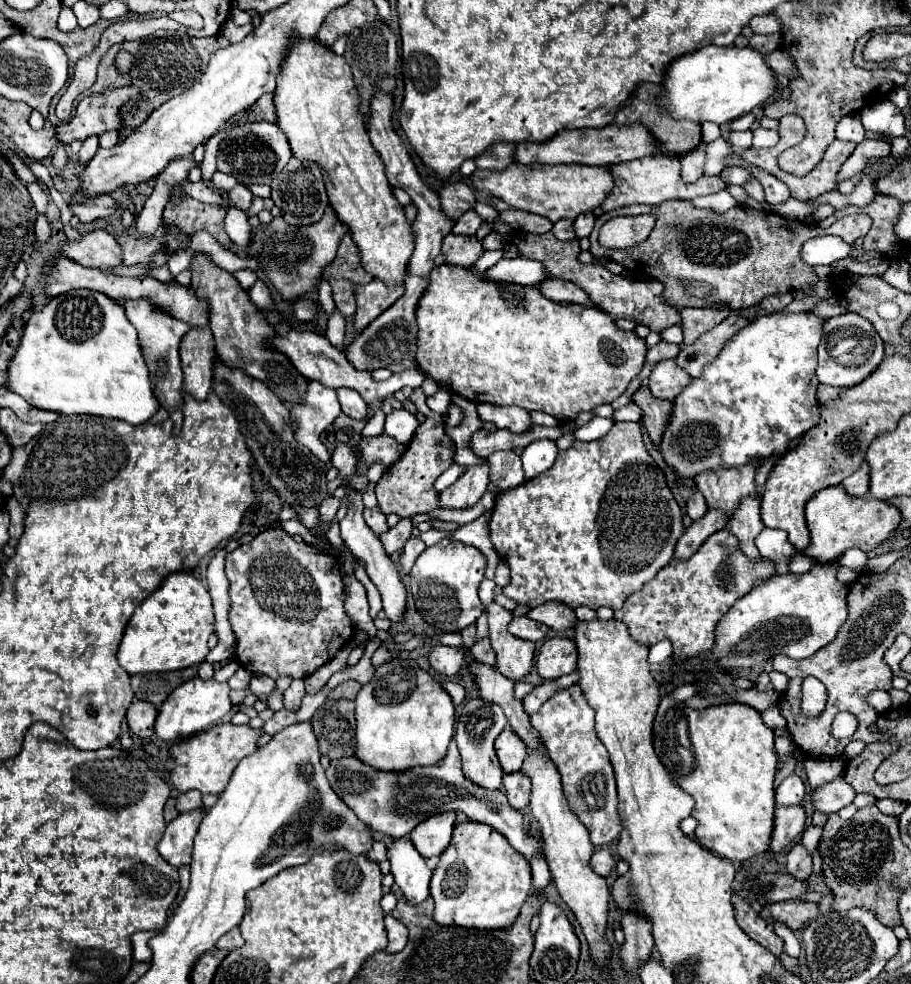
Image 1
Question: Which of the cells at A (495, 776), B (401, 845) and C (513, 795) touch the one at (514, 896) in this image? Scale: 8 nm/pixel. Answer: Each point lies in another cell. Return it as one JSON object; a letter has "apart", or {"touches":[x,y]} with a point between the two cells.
{"A":"apart","B":{"touches":[429,883]},"C":"apart"}

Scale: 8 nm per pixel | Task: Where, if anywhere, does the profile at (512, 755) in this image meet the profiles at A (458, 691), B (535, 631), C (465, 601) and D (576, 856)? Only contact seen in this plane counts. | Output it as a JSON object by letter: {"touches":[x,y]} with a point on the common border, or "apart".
{"A":"apart","B":"apart","C":"apart","D":{"touches":[524,759]}}

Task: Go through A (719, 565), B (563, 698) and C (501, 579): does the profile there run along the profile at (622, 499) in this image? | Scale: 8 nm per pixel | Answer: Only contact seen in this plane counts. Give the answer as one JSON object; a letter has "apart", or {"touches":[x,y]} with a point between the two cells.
{"A":{"touches":[646,582]},"B":"apart","C":{"touches":[509,571]}}

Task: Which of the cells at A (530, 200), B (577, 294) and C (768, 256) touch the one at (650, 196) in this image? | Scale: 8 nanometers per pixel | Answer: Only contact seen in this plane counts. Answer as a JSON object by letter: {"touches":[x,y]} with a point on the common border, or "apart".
{"A":{"touches":[612,184]},"B":"apart","C":{"touches":[671,199]}}

